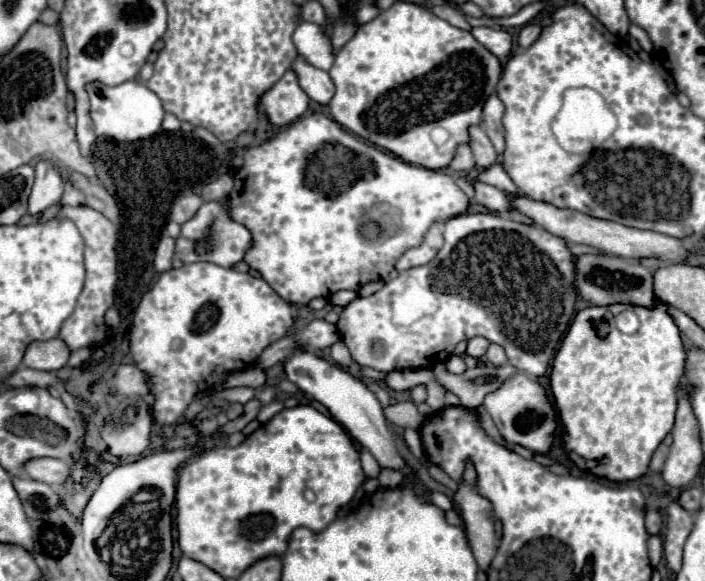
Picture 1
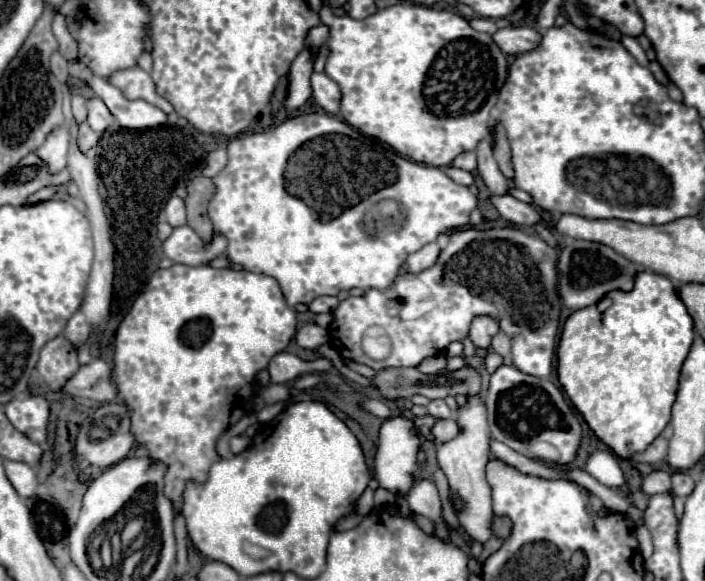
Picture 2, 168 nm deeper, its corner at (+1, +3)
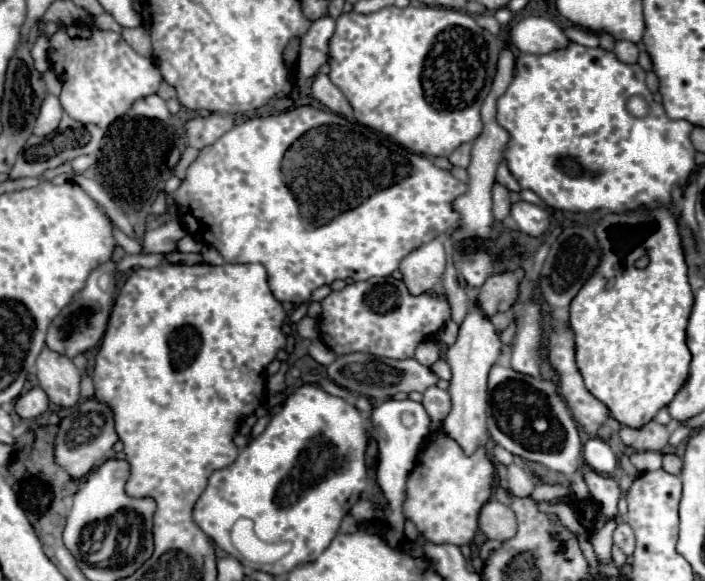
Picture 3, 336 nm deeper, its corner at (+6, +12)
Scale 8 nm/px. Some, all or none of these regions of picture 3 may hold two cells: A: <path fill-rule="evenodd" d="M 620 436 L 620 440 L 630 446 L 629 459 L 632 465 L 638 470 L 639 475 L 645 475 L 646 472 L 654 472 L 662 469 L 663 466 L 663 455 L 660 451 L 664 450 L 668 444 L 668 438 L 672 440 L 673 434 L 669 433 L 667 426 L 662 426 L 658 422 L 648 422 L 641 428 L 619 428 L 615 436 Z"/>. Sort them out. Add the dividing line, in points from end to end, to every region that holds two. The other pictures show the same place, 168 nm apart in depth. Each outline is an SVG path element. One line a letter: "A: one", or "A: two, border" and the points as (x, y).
A: two, border (632, 451), (652, 450), (659, 453)

